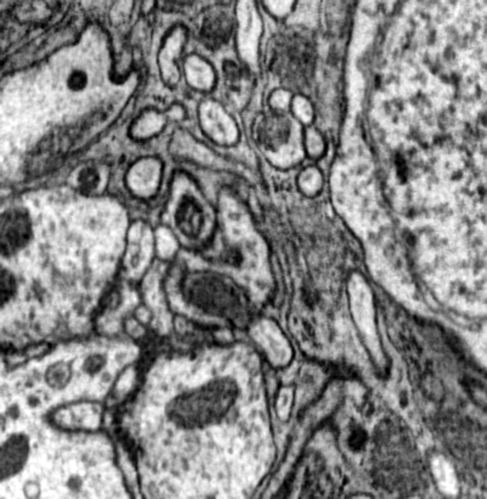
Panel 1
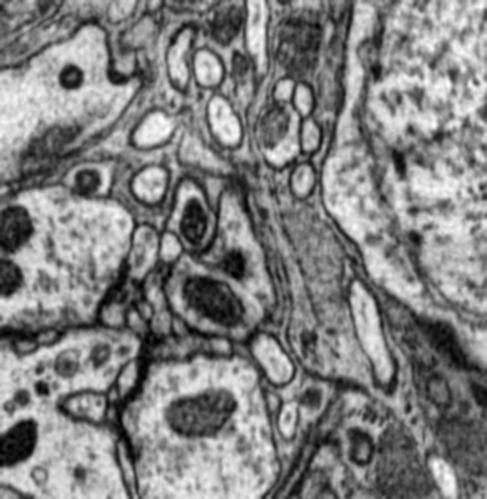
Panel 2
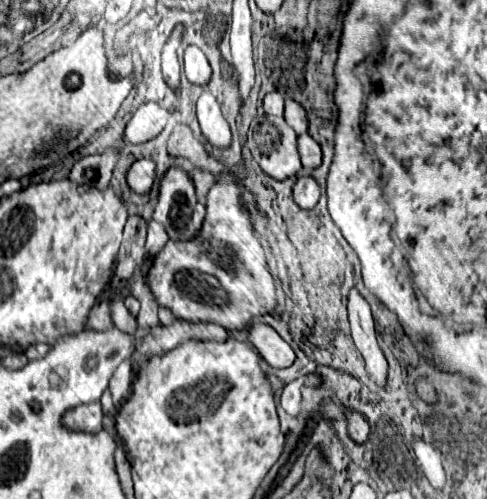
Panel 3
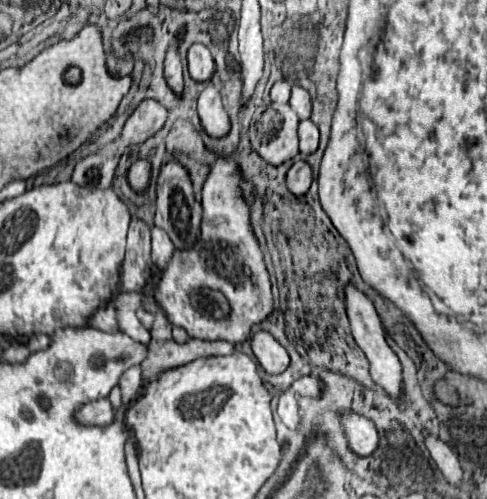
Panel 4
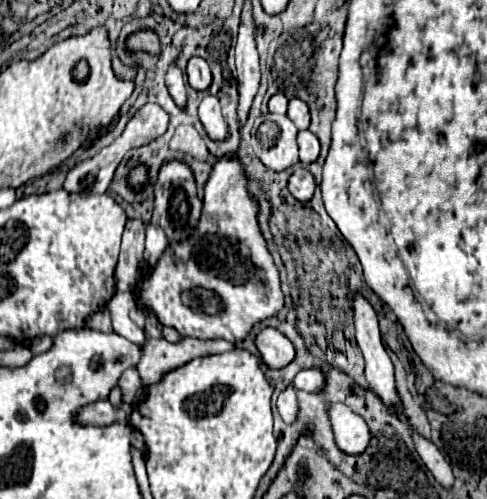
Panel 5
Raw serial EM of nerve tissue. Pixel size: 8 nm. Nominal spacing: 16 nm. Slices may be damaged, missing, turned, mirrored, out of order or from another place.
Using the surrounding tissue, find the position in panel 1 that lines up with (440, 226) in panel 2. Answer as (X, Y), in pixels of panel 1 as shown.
(436, 229)

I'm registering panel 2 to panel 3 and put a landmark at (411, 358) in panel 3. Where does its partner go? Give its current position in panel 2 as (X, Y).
(425, 357)

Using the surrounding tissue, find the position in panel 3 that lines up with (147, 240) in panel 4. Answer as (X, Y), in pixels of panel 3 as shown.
(143, 232)

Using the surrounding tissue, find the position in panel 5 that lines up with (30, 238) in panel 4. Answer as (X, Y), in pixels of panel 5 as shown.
(24, 247)

